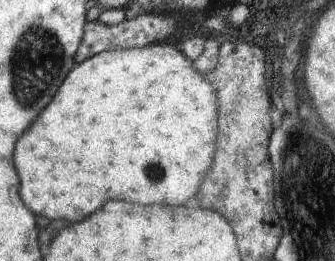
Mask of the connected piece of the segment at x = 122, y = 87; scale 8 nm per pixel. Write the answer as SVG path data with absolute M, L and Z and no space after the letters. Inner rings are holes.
M157 42L144 48L129 48L126 50L111 50L101 52L91 59L85 60L79 67L75 67L65 81L65 87L57 93L57 99L41 113L41 117L33 123L33 127L19 139L17 143L17 171L21 175L21 197L25 199L27 207L33 209L36 215L43 215L51 219L67 219L71 223L79 223L91 217L95 211L103 209L105 203L111 199L141 203L141 205L185 205L199 193L199 187L213 165L213 157L217 151L217 123L220 114L220 103L217 88L203 73L199 73L193 61L189 59L177 45Z

